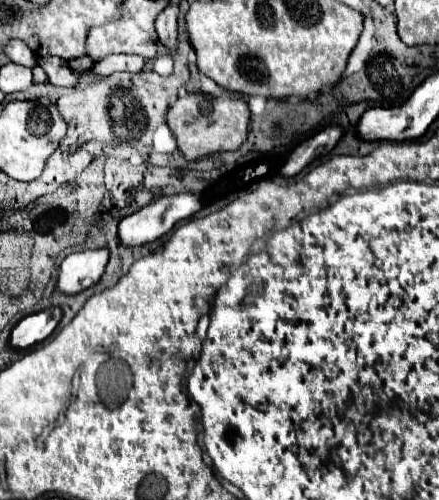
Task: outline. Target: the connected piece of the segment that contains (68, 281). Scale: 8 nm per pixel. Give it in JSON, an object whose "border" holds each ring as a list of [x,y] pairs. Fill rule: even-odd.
{"border":[[[87,249],[79,253],[71,253],[61,263],[59,283],[57,289],[61,293],[73,295],[79,293],[99,281],[99,277],[105,271],[105,265],[109,261],[109,249]]]}

